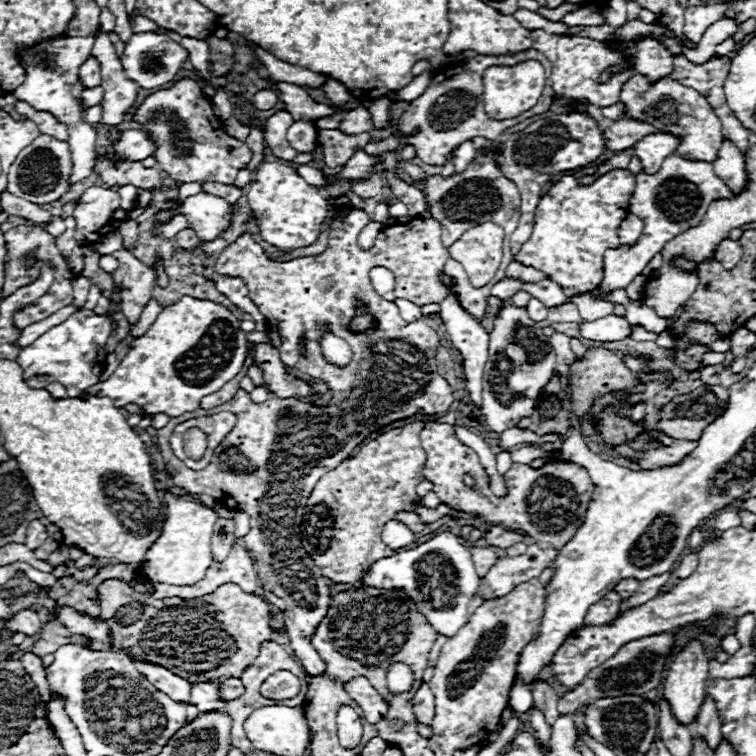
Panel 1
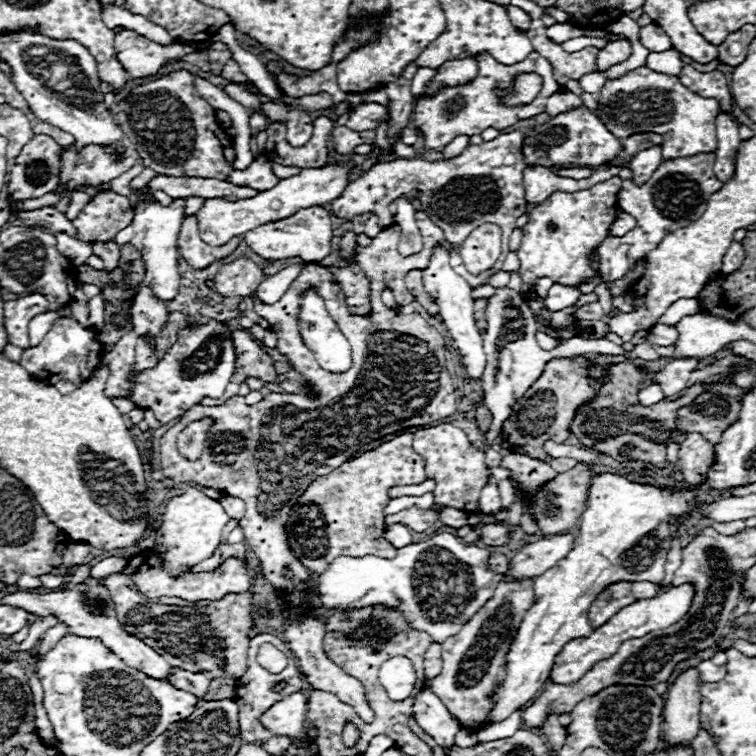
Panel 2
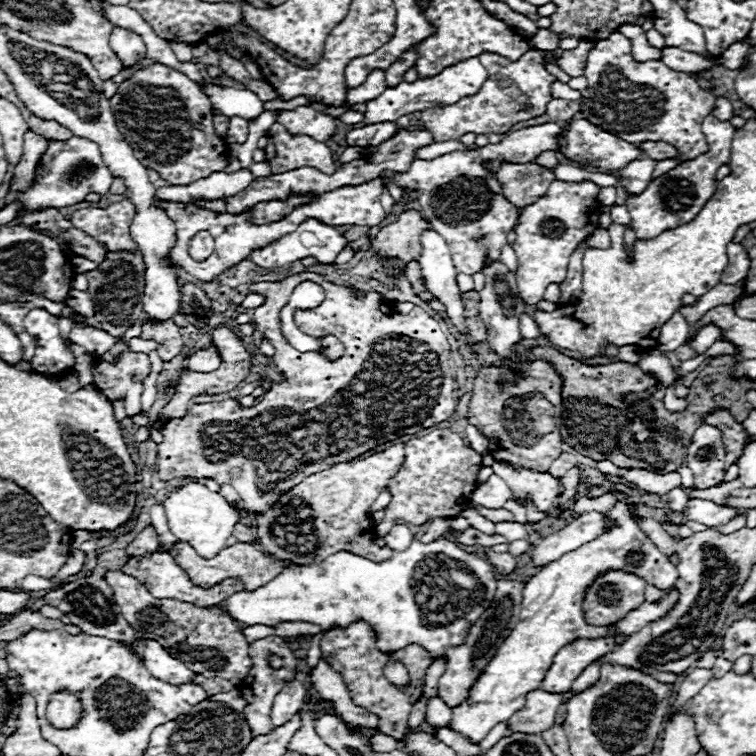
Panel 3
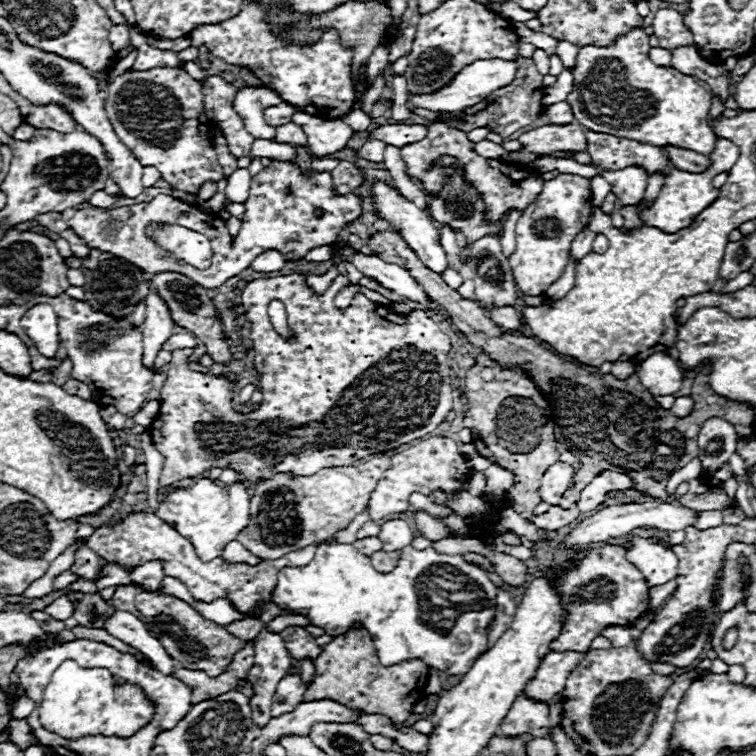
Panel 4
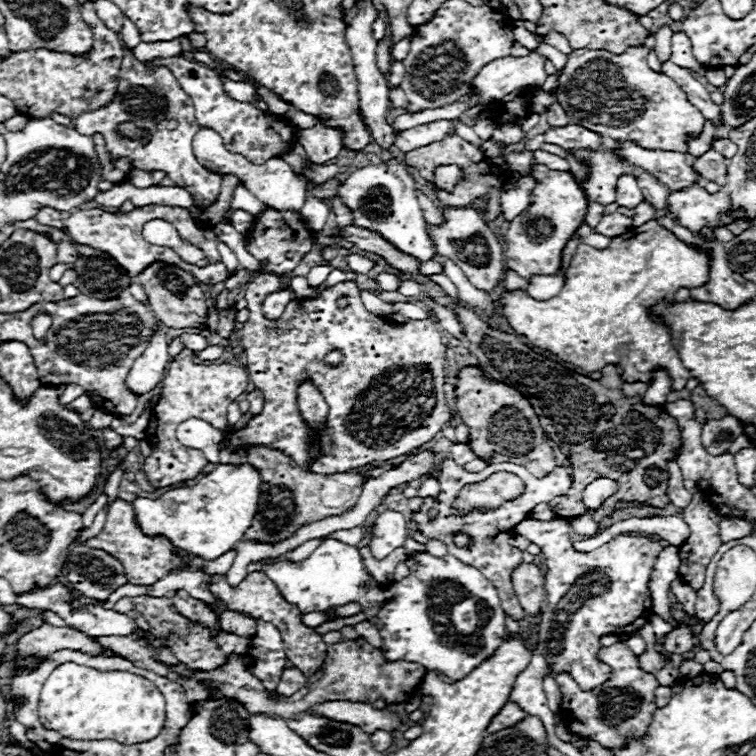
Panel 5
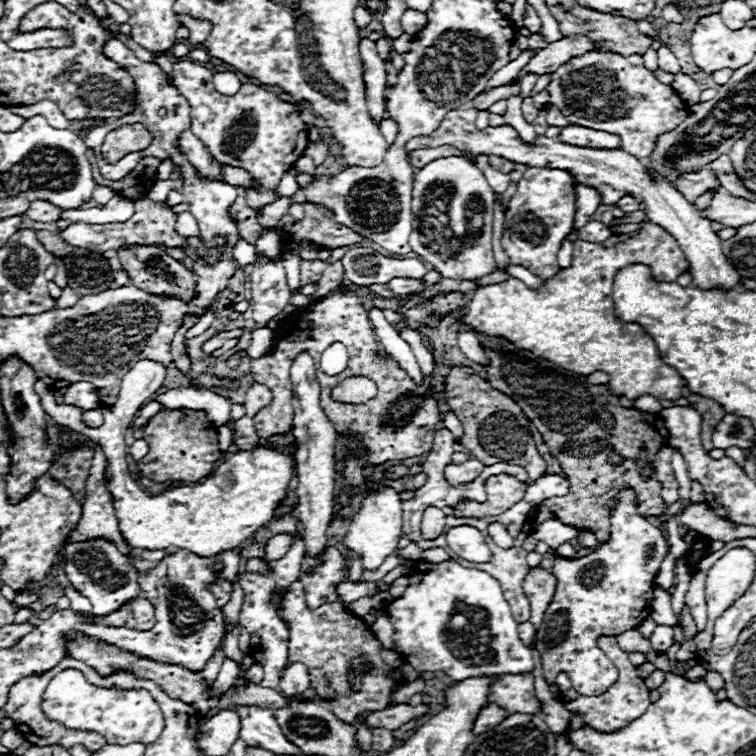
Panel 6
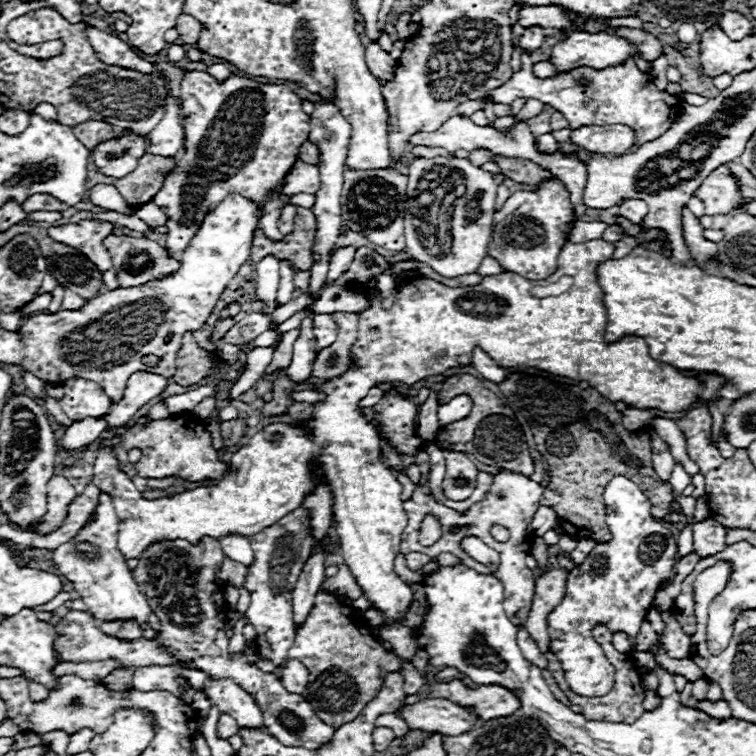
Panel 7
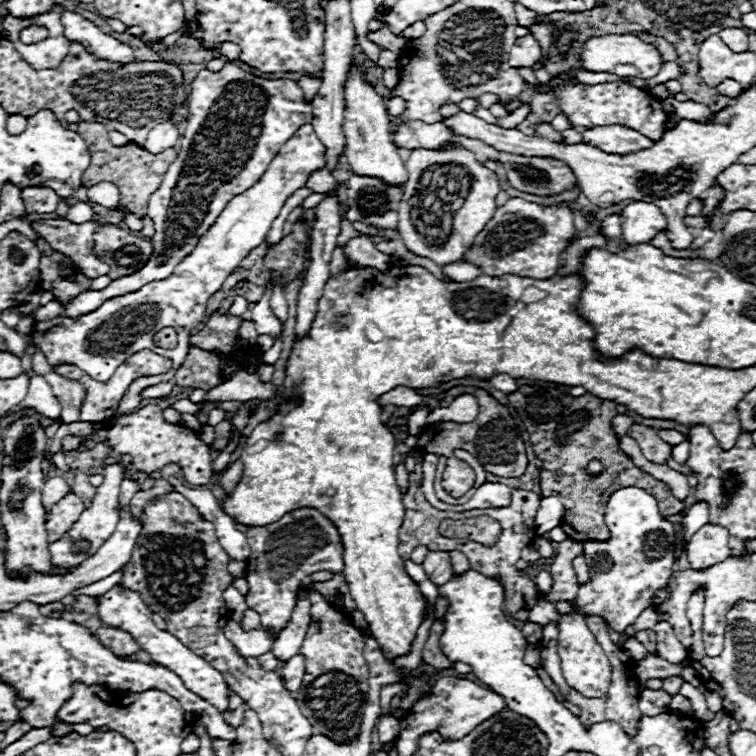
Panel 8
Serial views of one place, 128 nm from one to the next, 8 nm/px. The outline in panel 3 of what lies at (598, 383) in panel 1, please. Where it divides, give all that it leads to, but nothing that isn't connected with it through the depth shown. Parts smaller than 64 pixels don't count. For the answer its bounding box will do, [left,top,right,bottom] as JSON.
[468,360,562,472]

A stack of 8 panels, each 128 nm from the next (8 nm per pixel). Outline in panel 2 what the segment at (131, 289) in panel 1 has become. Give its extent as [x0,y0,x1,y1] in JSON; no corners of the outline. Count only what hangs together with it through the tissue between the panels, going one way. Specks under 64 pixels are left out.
[92,240,168,338]

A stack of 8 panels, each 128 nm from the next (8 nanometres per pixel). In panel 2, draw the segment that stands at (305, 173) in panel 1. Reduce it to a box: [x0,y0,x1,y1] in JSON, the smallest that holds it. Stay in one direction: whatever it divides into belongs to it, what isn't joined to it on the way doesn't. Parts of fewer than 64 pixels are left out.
[272,163,302,179]

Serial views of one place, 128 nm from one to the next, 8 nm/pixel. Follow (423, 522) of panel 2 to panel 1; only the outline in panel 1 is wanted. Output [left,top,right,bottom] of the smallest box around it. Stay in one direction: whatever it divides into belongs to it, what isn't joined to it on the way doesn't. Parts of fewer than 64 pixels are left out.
[396,512,424,532]

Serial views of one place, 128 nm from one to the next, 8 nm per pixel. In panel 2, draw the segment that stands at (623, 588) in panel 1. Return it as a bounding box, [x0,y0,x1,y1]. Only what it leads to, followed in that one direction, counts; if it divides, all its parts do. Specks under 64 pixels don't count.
[632,582,660,600]

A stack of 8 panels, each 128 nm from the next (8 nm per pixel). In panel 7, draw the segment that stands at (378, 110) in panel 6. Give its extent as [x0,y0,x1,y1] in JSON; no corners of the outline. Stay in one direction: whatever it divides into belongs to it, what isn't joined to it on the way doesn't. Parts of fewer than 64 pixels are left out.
[366,42,396,80]

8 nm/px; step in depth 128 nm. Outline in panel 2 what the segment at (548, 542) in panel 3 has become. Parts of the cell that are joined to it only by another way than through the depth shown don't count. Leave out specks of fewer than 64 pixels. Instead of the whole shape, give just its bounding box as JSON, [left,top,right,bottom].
[508,530,576,578]

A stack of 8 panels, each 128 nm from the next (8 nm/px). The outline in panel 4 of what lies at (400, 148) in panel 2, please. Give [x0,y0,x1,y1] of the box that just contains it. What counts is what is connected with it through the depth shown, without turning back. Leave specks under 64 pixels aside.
[474,140,510,162]

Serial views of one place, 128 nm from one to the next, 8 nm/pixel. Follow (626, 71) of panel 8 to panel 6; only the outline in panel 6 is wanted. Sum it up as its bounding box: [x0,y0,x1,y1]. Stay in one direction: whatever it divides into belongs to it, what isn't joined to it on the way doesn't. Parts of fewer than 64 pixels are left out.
[520,36,596,76]

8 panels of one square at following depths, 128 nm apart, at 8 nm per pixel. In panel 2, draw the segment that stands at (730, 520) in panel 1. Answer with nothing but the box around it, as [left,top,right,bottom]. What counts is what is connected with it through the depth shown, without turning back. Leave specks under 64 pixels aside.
[712,520,746,536]

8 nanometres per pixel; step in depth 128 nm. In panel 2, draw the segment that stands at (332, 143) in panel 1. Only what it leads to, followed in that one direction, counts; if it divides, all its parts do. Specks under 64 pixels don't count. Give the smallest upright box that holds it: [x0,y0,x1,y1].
[332,126,374,154]

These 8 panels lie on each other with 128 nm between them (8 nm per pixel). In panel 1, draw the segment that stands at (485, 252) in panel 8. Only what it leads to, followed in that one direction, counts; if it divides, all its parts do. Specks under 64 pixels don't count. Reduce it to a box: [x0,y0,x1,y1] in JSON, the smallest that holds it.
[514,170,636,296]

